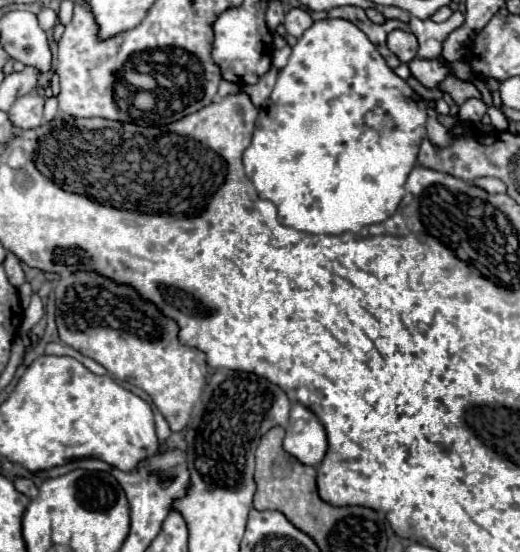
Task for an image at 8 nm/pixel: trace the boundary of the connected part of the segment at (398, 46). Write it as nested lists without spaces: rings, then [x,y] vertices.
[[[394,29],[388,33],[388,49],[402,61],[402,63],[410,63],[416,57],[418,51],[418,41],[412,33],[402,31],[402,29]]]

